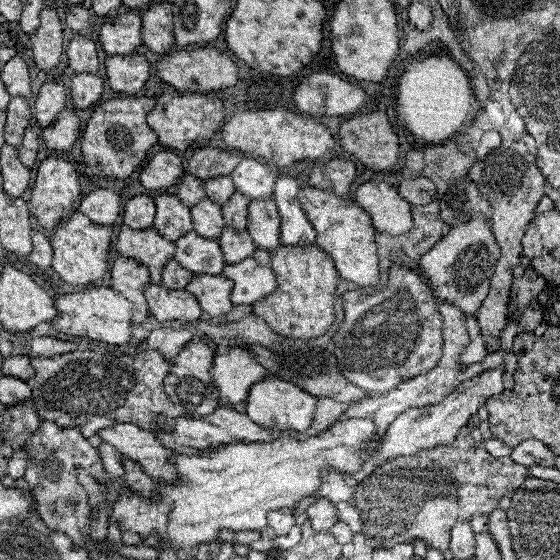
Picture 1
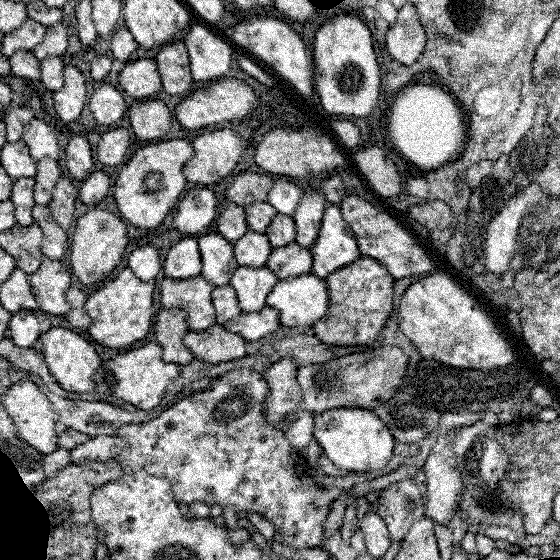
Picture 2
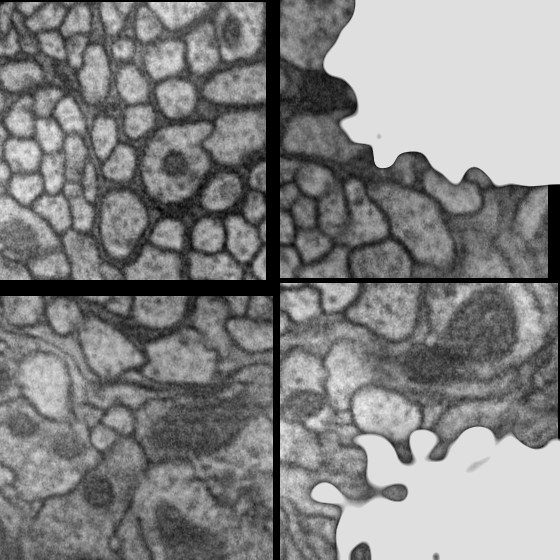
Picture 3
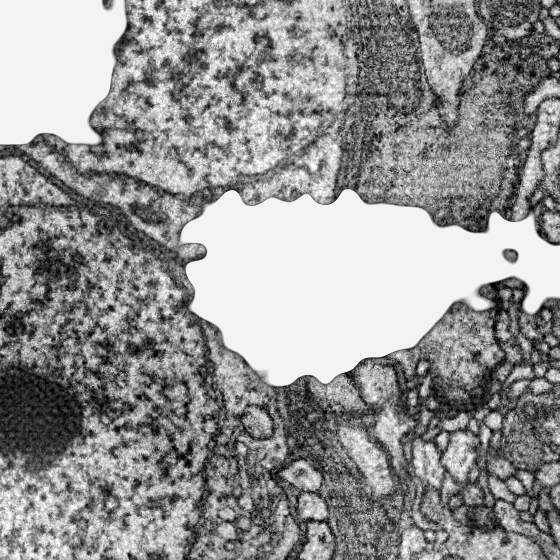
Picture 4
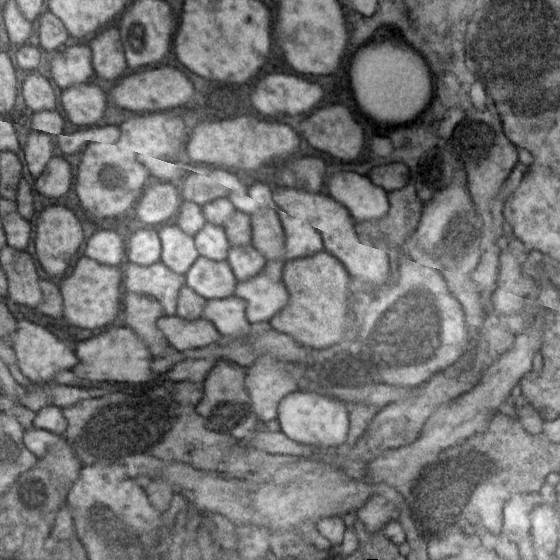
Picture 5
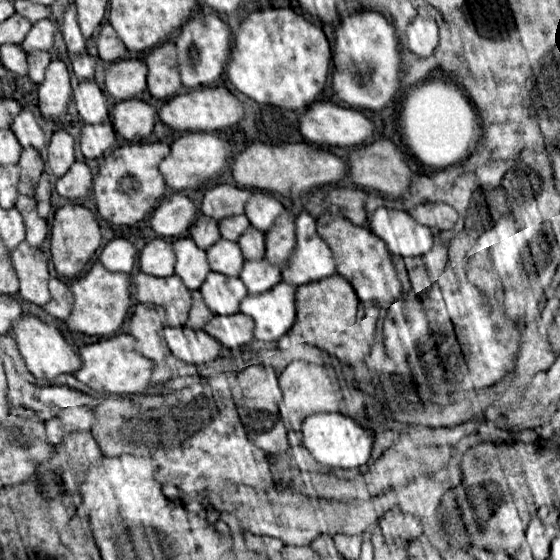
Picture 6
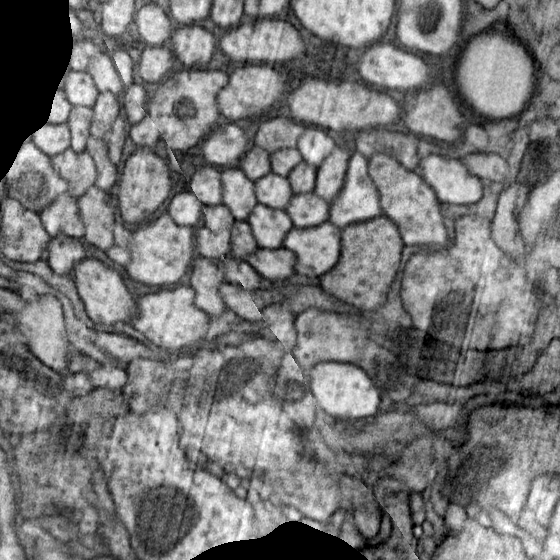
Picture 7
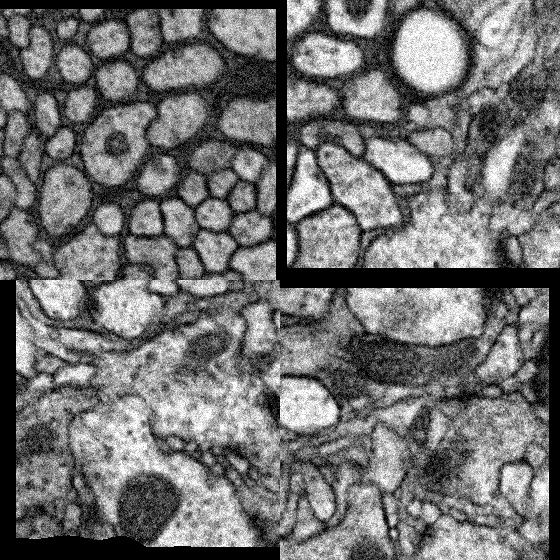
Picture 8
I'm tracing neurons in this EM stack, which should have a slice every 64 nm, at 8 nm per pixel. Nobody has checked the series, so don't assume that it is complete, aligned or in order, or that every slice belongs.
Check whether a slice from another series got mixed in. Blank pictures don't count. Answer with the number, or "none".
4

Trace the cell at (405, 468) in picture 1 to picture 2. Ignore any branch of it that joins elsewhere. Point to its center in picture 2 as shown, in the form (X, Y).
(545, 459)

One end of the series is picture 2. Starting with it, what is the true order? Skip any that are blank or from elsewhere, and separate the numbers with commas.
2, 8, 7, 6, 3, 5, 1

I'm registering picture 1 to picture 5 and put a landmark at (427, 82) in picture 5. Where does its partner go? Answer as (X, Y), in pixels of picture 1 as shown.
(468, 103)

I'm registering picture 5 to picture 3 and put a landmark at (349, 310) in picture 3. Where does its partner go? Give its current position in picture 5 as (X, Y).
(274, 318)

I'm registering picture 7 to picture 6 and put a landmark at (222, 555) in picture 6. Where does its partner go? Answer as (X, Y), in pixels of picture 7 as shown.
(240, 522)

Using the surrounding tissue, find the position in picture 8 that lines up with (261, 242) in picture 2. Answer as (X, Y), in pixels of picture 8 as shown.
(221, 207)

